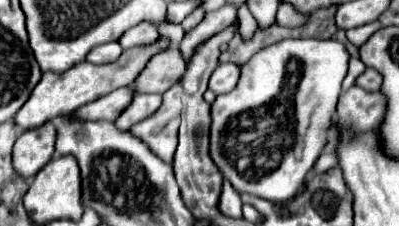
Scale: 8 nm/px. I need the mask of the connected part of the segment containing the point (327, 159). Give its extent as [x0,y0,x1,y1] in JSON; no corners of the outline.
[313,153,339,173]

